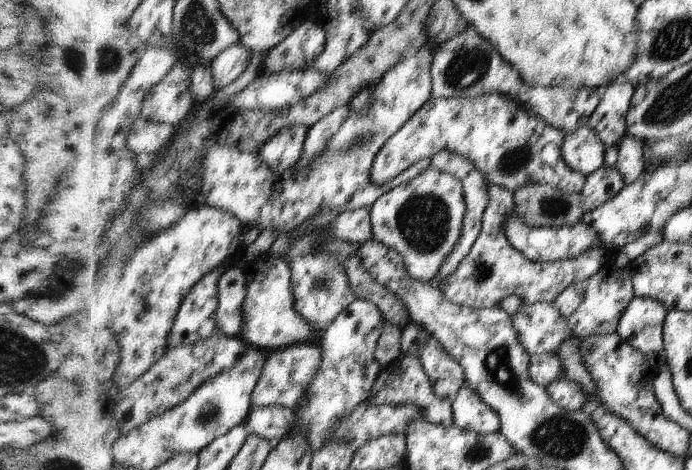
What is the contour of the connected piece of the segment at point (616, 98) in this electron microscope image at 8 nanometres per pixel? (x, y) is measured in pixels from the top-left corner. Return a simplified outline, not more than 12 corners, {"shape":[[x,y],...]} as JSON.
{"shape":[[619,76],[602,88],[590,128],[604,146],[626,134],[635,88]]}

